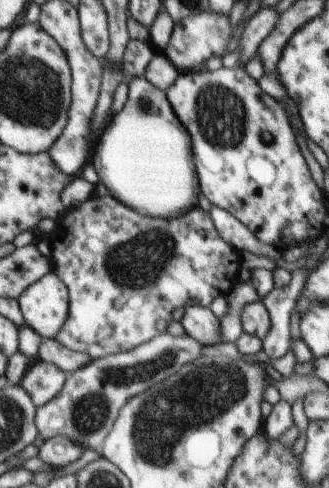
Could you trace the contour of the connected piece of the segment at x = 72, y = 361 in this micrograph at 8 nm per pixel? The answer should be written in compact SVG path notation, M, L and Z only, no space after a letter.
M42 339L37 356L40 361L55 364L65 374L74 372L77 368L88 364L92 359L86 353L71 351L56 339Z

